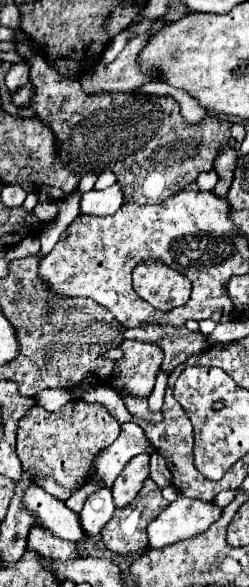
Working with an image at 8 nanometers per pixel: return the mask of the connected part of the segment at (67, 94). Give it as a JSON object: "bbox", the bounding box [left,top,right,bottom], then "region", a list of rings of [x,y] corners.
{"bbox":[16,44,230,204],"region":[[[16,44],[16,52],[28,58],[30,66],[30,84],[34,88],[30,108],[36,118],[52,130],[58,158],[64,166],[68,166],[80,178],[84,174],[96,172],[102,174],[106,170],[116,174],[116,182],[122,186],[124,202],[136,204],[156,204],[172,196],[176,190],[186,188],[186,184],[196,182],[198,174],[204,170],[212,170],[216,146],[228,144],[230,126],[228,120],[216,120],[216,116],[206,116],[200,124],[188,126],[180,116],[180,106],[172,96],[144,96],[144,94],[102,94],[102,96],[84,96],[80,92],[80,84],[76,78],[64,78],[54,68],[48,66],[46,58],[40,54],[32,54],[32,50],[24,44]]]}

